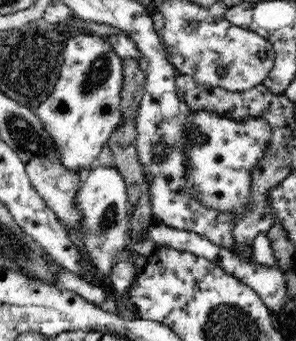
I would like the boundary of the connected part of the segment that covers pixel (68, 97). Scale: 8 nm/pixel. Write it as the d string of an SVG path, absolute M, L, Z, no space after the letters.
M76 33L66 42L61 71L52 94L37 107L38 119L52 137L64 167L86 174L97 165L102 146L121 122L124 65L106 37Z

